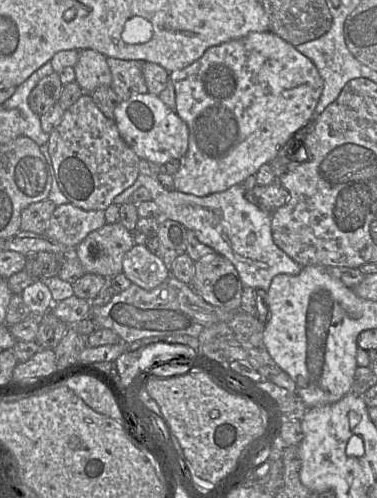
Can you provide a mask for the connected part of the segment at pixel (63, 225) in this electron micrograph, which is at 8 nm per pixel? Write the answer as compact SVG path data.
M67 203L56 206L44 233L67 248L76 248L89 233L105 224L103 210L85 211Z

